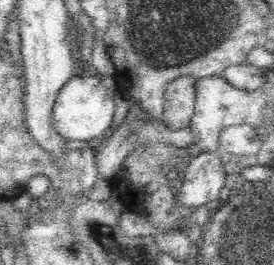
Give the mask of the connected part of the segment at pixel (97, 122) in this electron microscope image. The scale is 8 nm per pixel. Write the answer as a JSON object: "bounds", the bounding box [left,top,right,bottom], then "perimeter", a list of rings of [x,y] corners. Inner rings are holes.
{"bounds":[53,75,114,145],"perimeter":[[[73,75],[59,91],[53,107],[56,132],[70,145],[81,145],[104,135],[114,119],[113,93],[101,82],[101,76]]]}

